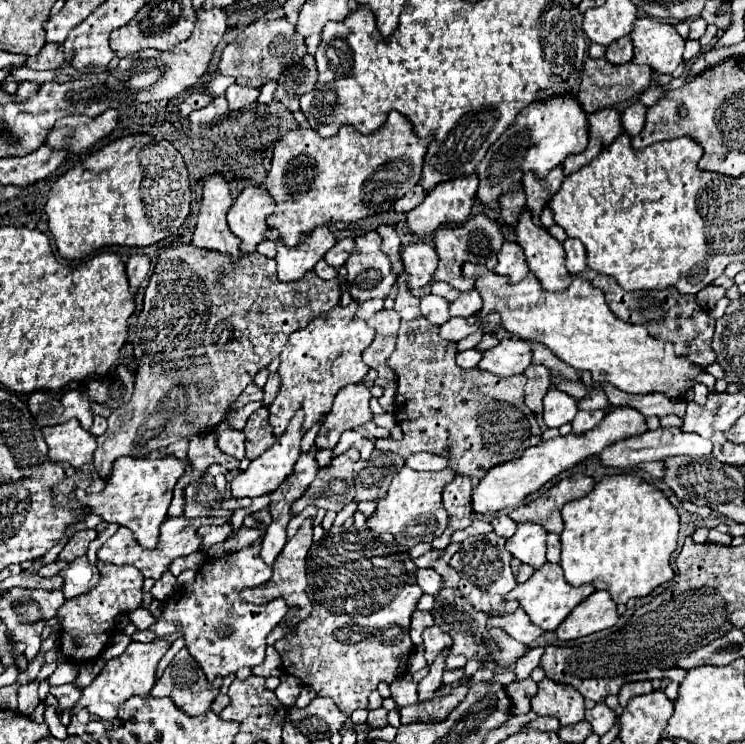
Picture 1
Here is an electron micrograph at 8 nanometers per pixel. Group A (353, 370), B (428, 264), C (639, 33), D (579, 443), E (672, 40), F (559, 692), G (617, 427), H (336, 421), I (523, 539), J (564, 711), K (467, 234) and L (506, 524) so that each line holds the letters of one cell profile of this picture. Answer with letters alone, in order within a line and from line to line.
A
B
C E
D G
F J
H
I
K
L

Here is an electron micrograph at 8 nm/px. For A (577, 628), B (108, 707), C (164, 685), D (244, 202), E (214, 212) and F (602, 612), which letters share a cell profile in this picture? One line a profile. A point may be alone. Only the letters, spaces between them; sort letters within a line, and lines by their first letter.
A F
B
C
D
E

